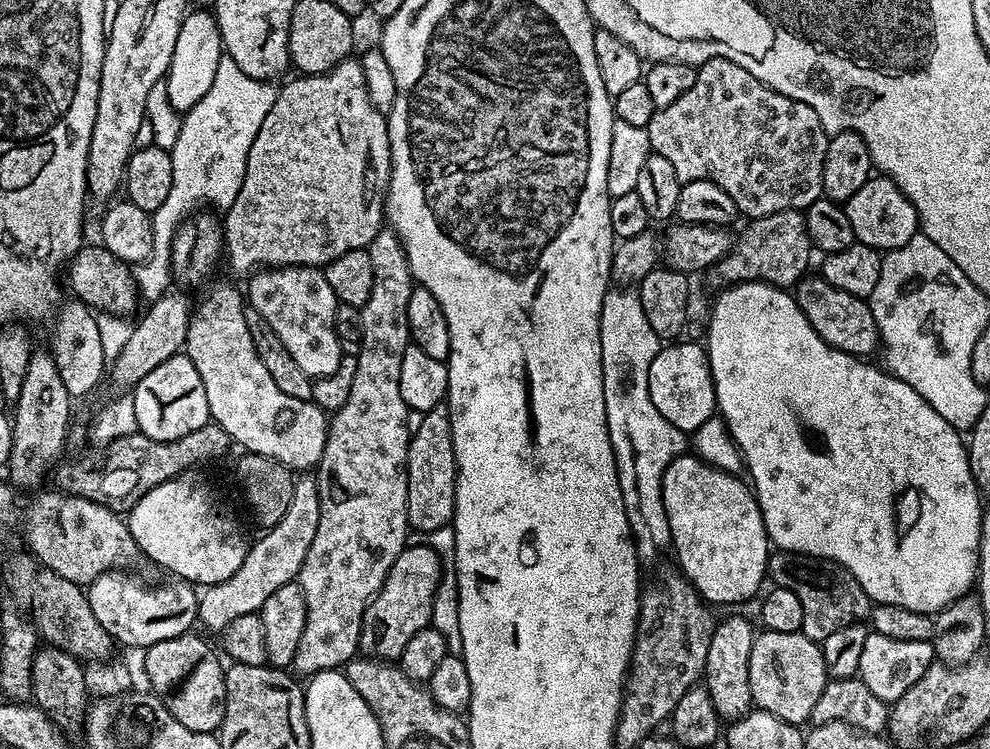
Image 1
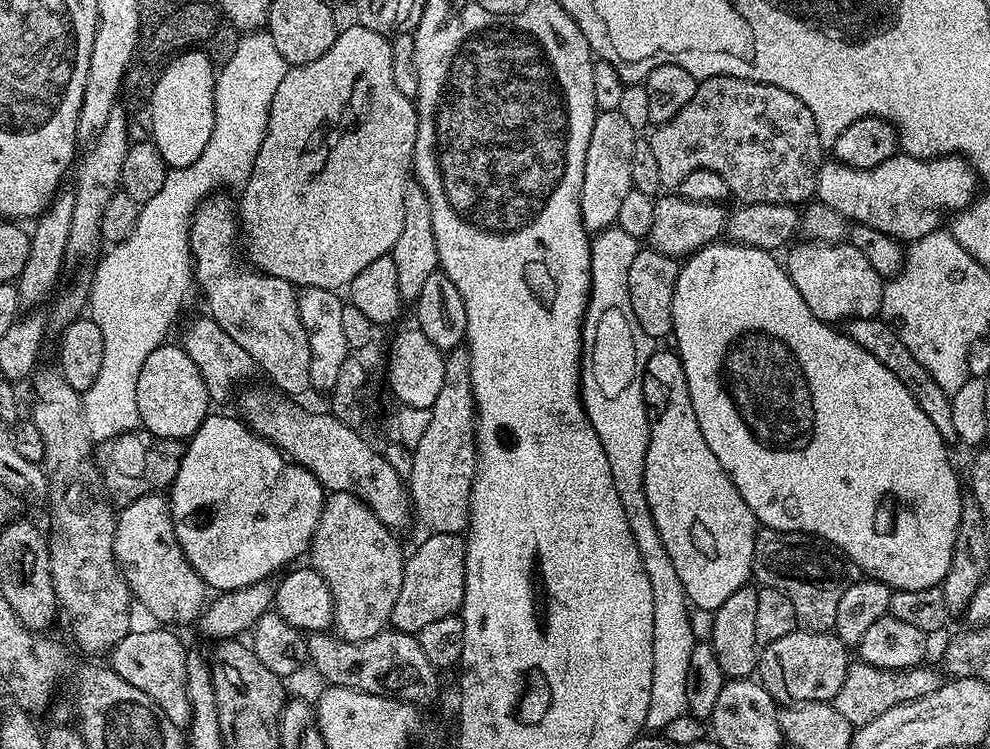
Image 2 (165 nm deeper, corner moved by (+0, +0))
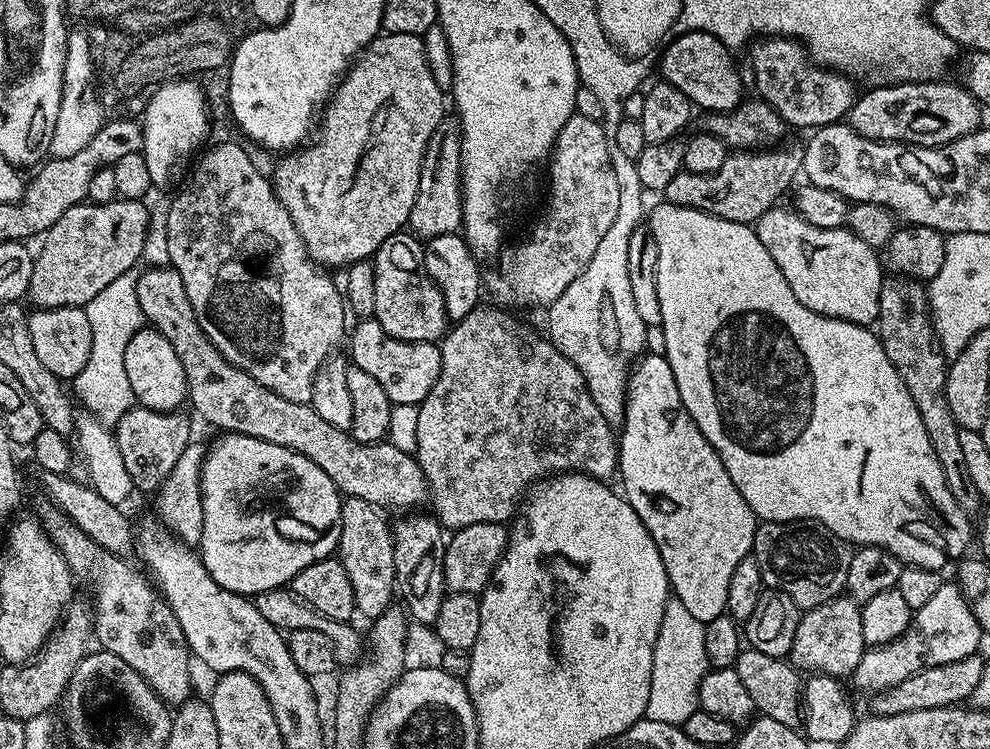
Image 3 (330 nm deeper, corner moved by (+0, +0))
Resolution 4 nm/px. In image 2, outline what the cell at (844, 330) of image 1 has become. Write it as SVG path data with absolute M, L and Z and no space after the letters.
M880 318L850 320L846 324L846 335L854 342L858 342L858 346L862 346L862 350L874 354L874 358L878 358L878 362L882 362L882 366L886 366L886 370L893 372L902 382L902 386L906 386L906 390L910 390L910 394L914 394L914 402L918 402L918 406L922 406L926 418L930 418L930 422L934 422L934 427L938 429L938 434L942 434L945 442L957 439L949 393L944 392L942 386L938 386L938 382L934 382L934 378L930 378L926 366L922 366L918 362L918 358L914 358L914 354L910 354L910 350L906 350L906 342L902 342L902 338L898 338L895 328Z

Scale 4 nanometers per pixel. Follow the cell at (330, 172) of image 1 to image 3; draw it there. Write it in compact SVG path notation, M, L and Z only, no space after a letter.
M393 32L381 34L352 61L352 67L344 73L344 79L336 85L336 91L333 92L331 100L322 109L322 115L318 120L318 131L315 133L315 136L317 135L316 141L314 141L314 136L314 139L307 146L281 155L278 163L270 172L272 189L276 191L278 202L282 202L282 206L286 206L290 218L300 231L300 237L313 264L324 270L347 269L348 265L354 262L375 257L378 246L382 246L382 242L386 242L386 238L390 238L390 234L401 231L408 224L410 214L414 210L414 198L418 194L418 178L422 170L424 151L434 134L434 130L446 118L444 100L446 104L446 94L438 86L438 82L434 82L434 74L430 74L430 66L426 62L423 36L394 34Z

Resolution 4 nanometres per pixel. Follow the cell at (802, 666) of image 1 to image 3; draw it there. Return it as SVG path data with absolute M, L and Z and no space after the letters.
M847 594L838 595L830 602L822 602L822 606L807 609L798 622L798 634L794 634L791 663L808 674L851 677L866 649L860 610L861 605Z

